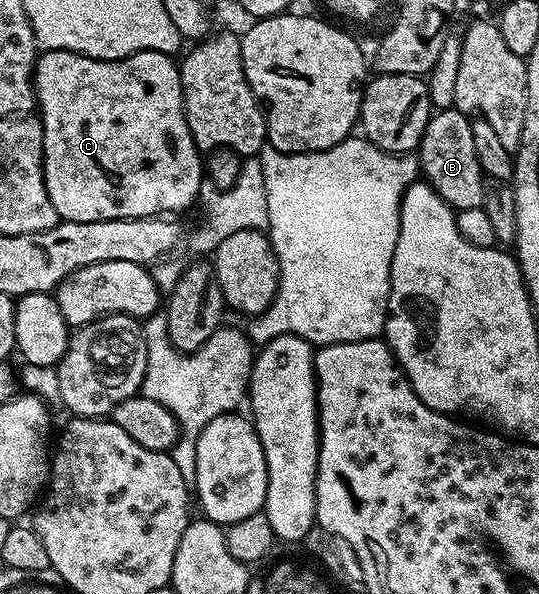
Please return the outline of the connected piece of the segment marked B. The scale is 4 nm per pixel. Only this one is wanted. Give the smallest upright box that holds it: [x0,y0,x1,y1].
[419,109,486,211]

